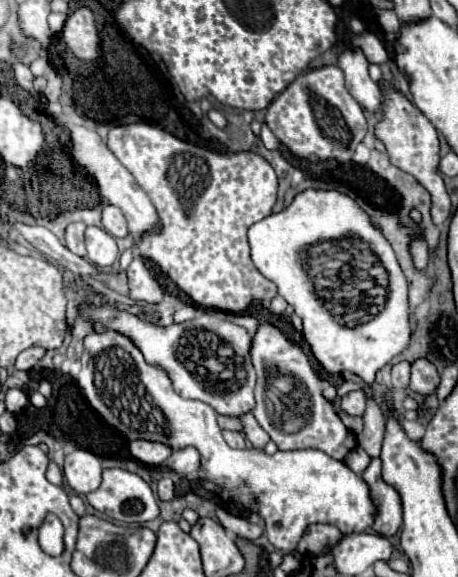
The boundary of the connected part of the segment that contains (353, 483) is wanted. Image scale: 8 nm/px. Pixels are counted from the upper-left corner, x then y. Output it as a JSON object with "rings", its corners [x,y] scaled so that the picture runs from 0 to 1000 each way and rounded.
{"rings":[[[199,575],[186,586],[186,610],[177,617],[177,645],[172,645],[172,672],[190,690],[194,704],[251,745],[260,745],[277,763],[330,763],[365,769],[373,780],[395,780],[408,773],[430,776],[439,787],[439,811],[434,832],[456,835],[474,856],[496,853],[509,867],[535,877],[544,887],[561,887],[579,901],[579,925],[587,939],[605,950],[627,957],[644,957],[657,929],[679,908],[727,908],[749,925],[793,922],[819,901],[819,877],[806,863],[806,846],[775,821],[753,801],[740,801],[714,790],[701,780],[635,780],[614,783],[605,780],[596,790],[579,787],[566,776],[531,776],[513,780],[500,776],[483,756],[483,742],[474,738],[474,714],[439,697],[439,693],[408,693],[395,690],[378,669],[369,652],[321,631],[303,603],[260,575]]]}

